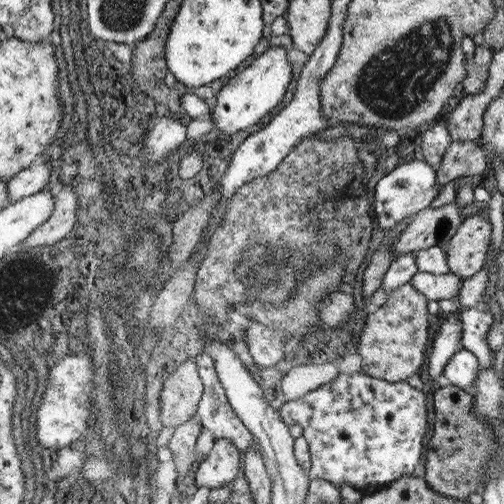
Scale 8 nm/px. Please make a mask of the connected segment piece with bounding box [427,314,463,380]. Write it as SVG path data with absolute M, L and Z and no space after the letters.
M455 314L443 316L443 324L439 332L433 336L433 348L429 350L429 364L427 364L427 374L429 380L441 380L445 372L445 364L453 360L455 350L459 348L461 342L461 324L455 320Z

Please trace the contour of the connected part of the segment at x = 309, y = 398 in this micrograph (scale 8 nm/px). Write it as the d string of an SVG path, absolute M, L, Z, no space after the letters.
M345 372L339 374L337 380L307 392L303 398L285 402L279 408L279 416L283 424L289 428L291 424L299 424L303 430L303 438L307 442L311 454L311 468L307 472L309 480L323 478L335 484L349 484L351 488L359 490L363 496L371 496L373 492L401 480L403 476L411 476L413 468L419 466L423 456L423 436L427 426L427 408L425 408L425 394L415 390L405 382L385 382L373 380L373 376L365 376L361 372Z

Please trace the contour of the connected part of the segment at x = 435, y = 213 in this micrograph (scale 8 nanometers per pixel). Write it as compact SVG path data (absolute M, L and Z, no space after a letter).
M453 200L451 204L443 204L439 208L425 208L411 216L411 222L405 226L403 234L395 242L395 256L425 250L431 246L441 246L447 250L449 240L455 236L457 228L461 226L461 210L465 206L457 206Z

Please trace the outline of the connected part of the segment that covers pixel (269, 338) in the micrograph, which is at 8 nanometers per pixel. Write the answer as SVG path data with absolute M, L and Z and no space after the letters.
M249 322L249 330L245 336L249 354L253 356L255 366L275 368L277 362L283 362L283 344L285 336L281 332L273 332L265 326L259 326L257 322Z

